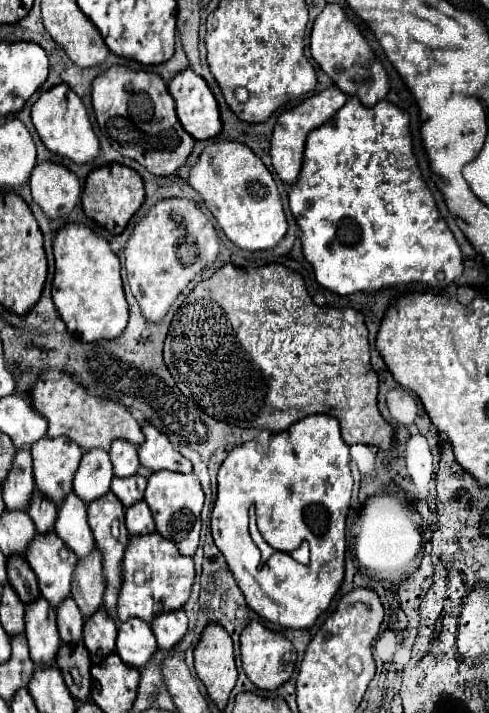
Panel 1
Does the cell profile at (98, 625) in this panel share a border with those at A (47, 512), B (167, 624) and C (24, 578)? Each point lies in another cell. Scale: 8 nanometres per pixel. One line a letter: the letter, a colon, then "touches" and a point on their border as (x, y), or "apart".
A: apart
B: apart
C: apart

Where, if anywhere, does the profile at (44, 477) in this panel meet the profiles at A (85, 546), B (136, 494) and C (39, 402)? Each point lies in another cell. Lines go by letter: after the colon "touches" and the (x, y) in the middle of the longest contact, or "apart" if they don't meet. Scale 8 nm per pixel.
A: touches (64, 496)
B: apart
C: touches (67, 438)

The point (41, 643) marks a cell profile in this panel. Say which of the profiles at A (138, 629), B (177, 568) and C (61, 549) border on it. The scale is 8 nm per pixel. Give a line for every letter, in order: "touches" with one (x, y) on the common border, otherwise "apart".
A: apart
B: apart
C: touches (47, 600)

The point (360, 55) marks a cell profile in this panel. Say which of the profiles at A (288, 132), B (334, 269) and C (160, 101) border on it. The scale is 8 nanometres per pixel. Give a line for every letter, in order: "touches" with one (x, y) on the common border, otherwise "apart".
A: touches (341, 90)
B: touches (363, 103)
C: apart

